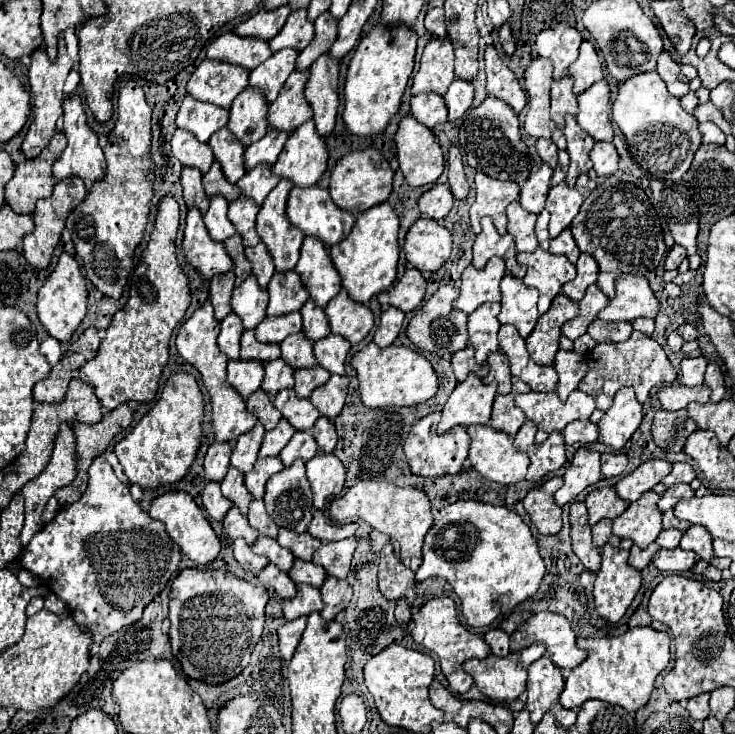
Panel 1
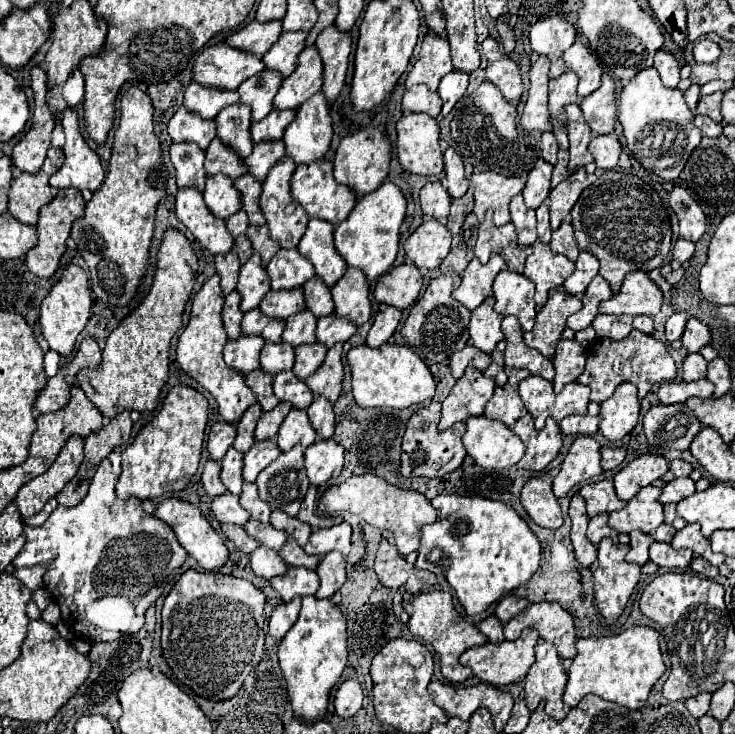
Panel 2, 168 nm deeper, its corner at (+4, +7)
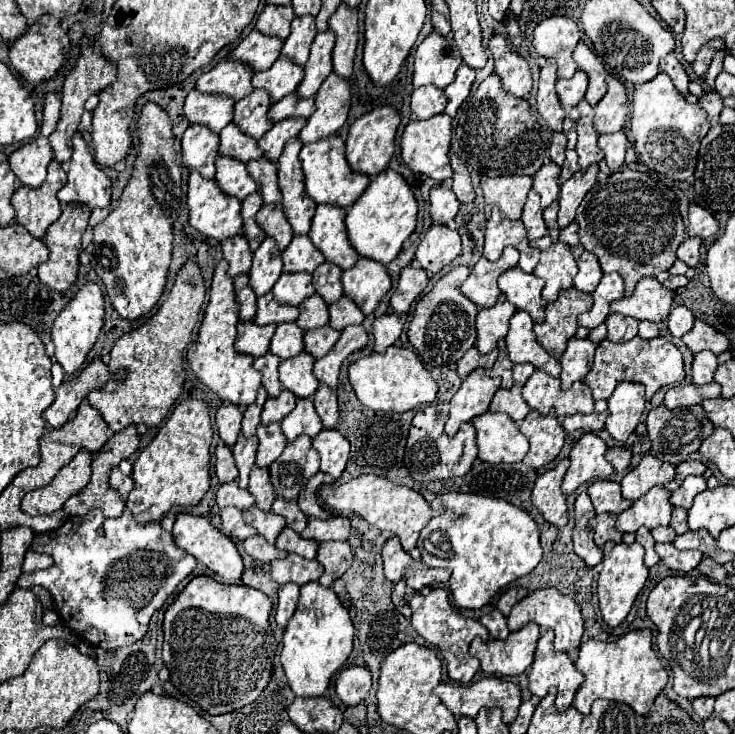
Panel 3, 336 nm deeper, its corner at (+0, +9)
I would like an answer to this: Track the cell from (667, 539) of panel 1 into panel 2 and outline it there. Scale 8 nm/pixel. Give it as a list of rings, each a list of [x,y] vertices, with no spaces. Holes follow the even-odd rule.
[[[661,524],[659,528],[651,530],[651,536],[653,536],[657,542],[671,542],[671,540],[673,540],[673,534],[675,534],[675,528],[673,528],[673,526],[667,526],[667,524]]]

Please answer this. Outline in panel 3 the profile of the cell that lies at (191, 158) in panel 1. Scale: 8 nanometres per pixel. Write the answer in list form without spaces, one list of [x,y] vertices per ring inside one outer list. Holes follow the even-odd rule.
[[[191,90],[185,100],[185,118],[191,124],[203,124],[211,132],[221,132],[233,120],[233,104],[219,94],[199,94]]]

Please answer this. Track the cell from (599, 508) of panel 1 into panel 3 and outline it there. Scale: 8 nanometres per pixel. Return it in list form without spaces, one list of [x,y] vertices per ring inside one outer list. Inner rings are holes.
[[[593,482],[587,488],[587,494],[591,496],[591,502],[595,506],[595,512],[613,512],[613,514],[621,514],[623,510],[627,510],[631,506],[629,500],[625,500],[621,496],[619,484],[617,482]]]

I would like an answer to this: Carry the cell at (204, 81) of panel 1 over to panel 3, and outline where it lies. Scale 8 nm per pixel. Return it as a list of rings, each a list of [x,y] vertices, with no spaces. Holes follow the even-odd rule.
[[[251,30],[241,44],[231,52],[233,60],[241,60],[255,70],[267,70],[281,56],[283,40]]]

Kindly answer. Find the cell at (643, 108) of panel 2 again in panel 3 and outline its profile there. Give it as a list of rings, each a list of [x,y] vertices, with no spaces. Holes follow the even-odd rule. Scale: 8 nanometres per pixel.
[[[659,72],[651,82],[641,84],[631,104],[631,134],[639,160],[675,180],[687,180],[695,172],[699,144],[707,136],[711,124],[699,104],[689,104],[673,86],[671,78]]]

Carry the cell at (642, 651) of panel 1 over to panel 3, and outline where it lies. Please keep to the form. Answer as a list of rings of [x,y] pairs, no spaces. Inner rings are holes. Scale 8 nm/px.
[[[645,628],[645,630],[631,630],[629,634],[621,636],[615,642],[599,642],[599,640],[583,642],[575,666],[585,676],[585,682],[577,690],[573,706],[581,714],[587,714],[591,710],[593,700],[605,698],[605,700],[623,702],[631,706],[635,714],[645,716],[651,710],[655,698],[661,694],[661,690],[667,684],[667,670],[657,658],[651,640],[653,634],[651,630]]]

